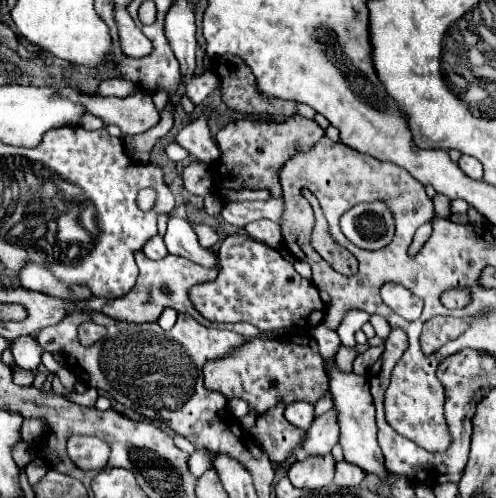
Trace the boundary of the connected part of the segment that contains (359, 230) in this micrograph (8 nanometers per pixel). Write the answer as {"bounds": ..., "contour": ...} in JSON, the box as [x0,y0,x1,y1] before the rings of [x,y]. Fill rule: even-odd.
{"bounds":[340,202,394,250],"contour":[[[384,202],[358,204],[340,218],[340,228],[348,240],[364,250],[384,248],[394,236],[394,220]]]}

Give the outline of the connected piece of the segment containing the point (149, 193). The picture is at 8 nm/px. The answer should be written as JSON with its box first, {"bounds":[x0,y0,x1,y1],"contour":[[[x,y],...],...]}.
{"bounds":[138,188,156,210],"contour":[[[146,188],[146,190],[142,190],[140,192],[140,196],[138,196],[138,206],[142,208],[142,210],[150,210],[152,206],[154,206],[154,200],[156,200],[156,196],[154,196],[156,192],[150,188]]]}

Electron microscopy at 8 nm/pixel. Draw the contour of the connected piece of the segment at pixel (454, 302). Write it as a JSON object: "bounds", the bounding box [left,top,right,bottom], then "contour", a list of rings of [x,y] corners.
{"bounds":[440,288,470,308],"contour":[[[452,288],[440,296],[440,302],[446,308],[464,308],[468,304],[468,300],[470,300],[468,288]]]}

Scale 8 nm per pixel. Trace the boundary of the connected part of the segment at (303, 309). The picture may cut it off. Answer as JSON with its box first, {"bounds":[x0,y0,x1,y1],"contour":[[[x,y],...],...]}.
{"bounds":[190,234,326,330],"contour":[[[232,234],[230,238],[222,240],[218,250],[220,258],[220,272],[216,280],[192,286],[190,300],[194,308],[210,322],[250,322],[260,330],[278,330],[284,326],[316,326],[324,320],[326,304],[322,302],[316,286],[312,280],[302,278],[290,262],[286,262],[278,250],[266,246],[264,242],[246,238],[244,234]]]}

